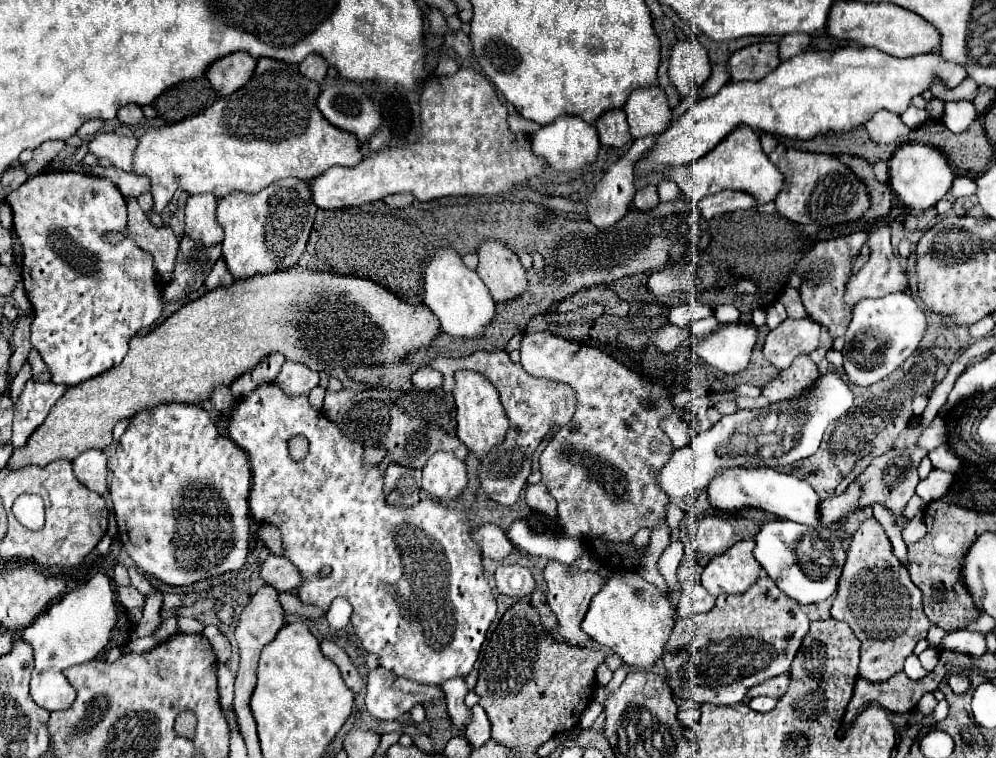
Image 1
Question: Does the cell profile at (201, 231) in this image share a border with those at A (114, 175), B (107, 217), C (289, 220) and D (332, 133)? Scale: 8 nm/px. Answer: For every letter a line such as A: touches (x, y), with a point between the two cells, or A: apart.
A: apart
B: apart
C: touches (219, 222)
D: touches (205, 193)

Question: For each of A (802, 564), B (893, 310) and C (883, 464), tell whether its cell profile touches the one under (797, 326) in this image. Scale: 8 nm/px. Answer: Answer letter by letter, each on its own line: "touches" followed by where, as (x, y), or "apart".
A: apart
B: apart
C: apart

